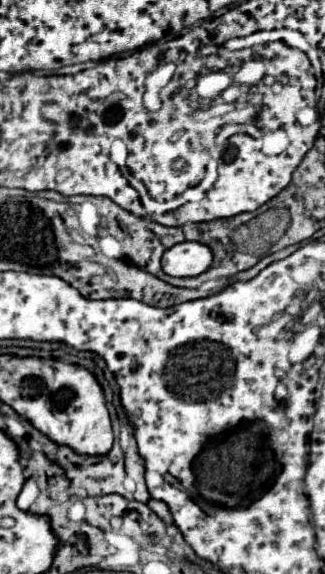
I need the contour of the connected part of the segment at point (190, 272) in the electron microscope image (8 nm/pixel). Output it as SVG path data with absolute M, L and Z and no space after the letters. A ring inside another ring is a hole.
M181 242L163 254L163 270L169 276L193 278L213 264L213 252L201 242Z

